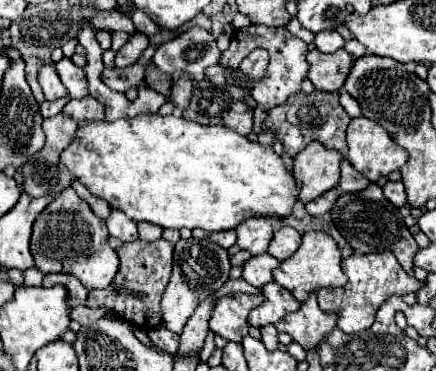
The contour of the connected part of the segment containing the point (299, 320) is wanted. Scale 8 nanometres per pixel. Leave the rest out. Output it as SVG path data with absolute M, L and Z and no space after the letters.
M310 294L310 298L300 306L300 310L286 314L286 318L276 324L276 330L290 334L294 342L298 342L304 350L310 350L316 348L320 340L336 328L334 318L334 314L322 312L318 308L316 294Z

